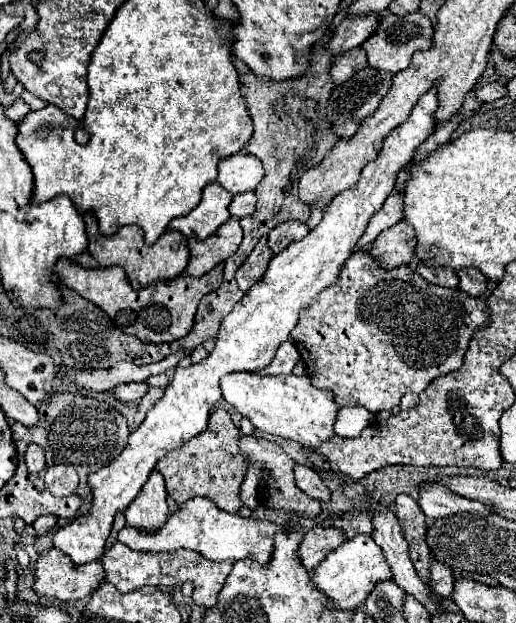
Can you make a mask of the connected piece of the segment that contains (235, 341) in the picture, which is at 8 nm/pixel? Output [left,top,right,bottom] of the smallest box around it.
[53,92,437,564]

